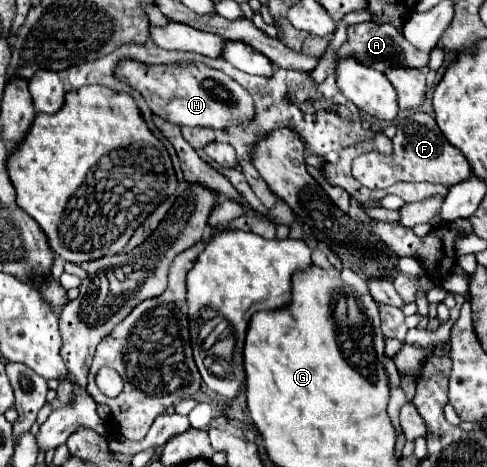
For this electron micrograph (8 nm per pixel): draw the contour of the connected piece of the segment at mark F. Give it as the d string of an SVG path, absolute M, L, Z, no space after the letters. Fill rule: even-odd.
M419 110L399 120L397 134L393 138L393 156L379 156L373 152L363 154L353 162L353 176L369 190L383 190L393 182L401 182L401 180L453 186L457 182L463 182L467 176L471 176L471 166L467 158L461 154L461 150L457 150L447 142L435 118Z

